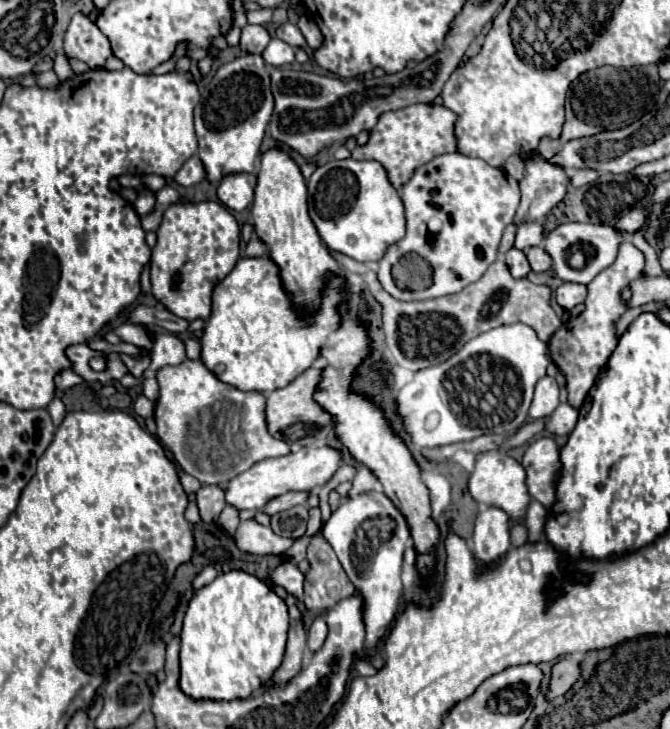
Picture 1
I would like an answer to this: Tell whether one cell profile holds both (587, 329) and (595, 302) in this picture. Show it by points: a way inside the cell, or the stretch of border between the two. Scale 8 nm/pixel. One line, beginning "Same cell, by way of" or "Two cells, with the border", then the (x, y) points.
Same cell, by way of (591, 333), (605, 323)

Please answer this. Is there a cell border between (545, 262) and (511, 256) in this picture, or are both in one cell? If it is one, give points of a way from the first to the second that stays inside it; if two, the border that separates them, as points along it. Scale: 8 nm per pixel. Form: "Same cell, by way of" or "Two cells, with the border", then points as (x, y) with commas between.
Two cells, with the border (524, 250), (524, 253), (528, 258), (531, 270)

